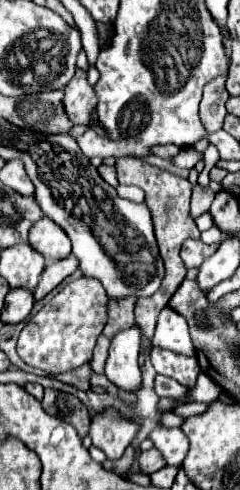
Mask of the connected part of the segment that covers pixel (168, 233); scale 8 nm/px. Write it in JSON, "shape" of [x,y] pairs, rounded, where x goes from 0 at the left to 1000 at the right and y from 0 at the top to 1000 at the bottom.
{"shape":[[[496,320],[479,333],[488,345],[488,361],[504,378],[571,378],[604,390],[604,418],[629,431],[638,443],[638,463],[646,463],[646,484],[654,484],[654,500],[688,537],[688,565],[671,573],[663,594],[646,594],[629,606],[596,606],[571,614],[563,622],[563,659],[588,667],[596,684],[613,684],[621,692],[646,684],[646,659],[654,659],[654,643],[671,639],[671,631],[704,618],[704,610],[721,606],[721,598],[738,594],[738,586],[754,582],[754,573],[779,561],[779,545],[763,537],[763,529],[746,524],[746,508],[754,496],[788,484],[829,484],[829,467],[813,459],[813,451],[788,443],[788,406],[796,406],[796,373],[763,361],[738,361],[721,353],[696,353],[679,345],[629,341],[621,333],[604,333],[579,320]]]}

